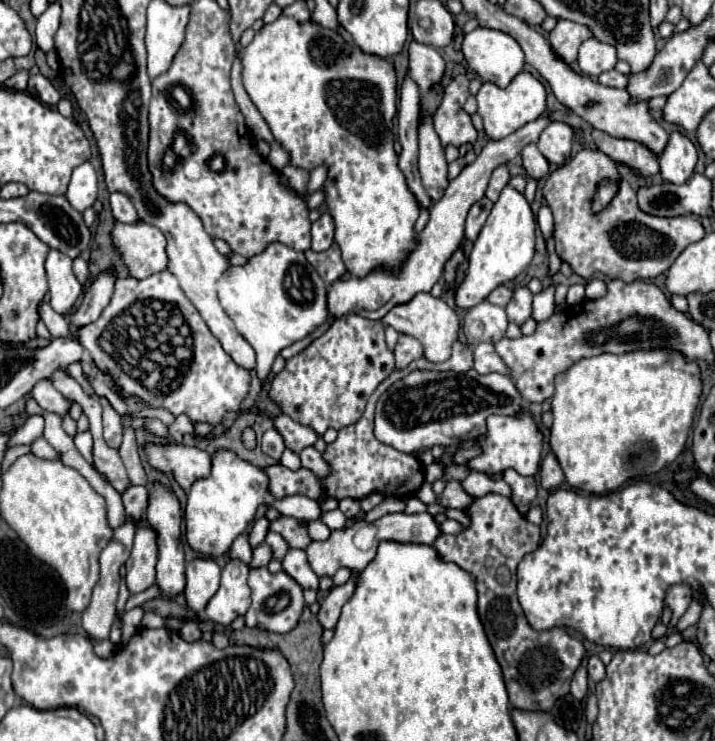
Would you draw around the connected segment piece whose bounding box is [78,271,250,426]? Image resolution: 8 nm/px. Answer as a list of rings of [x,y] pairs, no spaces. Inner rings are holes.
[[[170,271],[154,273],[148,279],[118,278],[112,301],[94,323],[78,329],[78,341],[94,359],[98,371],[108,373],[120,387],[120,397],[140,397],[148,407],[164,407],[174,417],[186,413],[192,422],[216,426],[228,411],[240,409],[250,389],[250,373],[240,369],[224,349],[220,349],[220,341],[212,337],[200,313],[188,301],[178,279]],[[136,301],[140,301],[140,305],[132,305]],[[160,301],[170,305],[160,305]],[[128,361],[158,365],[156,371],[160,373],[160,383],[156,383],[154,389],[140,389],[140,385],[132,381],[136,377],[128,377],[130,373],[122,369]]]

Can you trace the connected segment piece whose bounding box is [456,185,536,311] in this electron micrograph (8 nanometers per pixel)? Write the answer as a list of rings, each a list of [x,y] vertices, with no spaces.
[[[506,185],[500,193],[500,199],[494,203],[492,213],[488,215],[488,221],[468,257],[468,271],[462,283],[456,287],[456,305],[468,311],[486,301],[498,285],[518,277],[534,257],[534,229],[536,221],[526,197],[520,195],[514,187]]]

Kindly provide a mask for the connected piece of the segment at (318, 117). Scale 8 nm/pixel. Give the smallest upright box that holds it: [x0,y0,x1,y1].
[242,15,420,277]

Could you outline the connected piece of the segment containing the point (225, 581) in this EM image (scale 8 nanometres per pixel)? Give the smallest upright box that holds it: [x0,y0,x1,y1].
[204,559,250,625]

